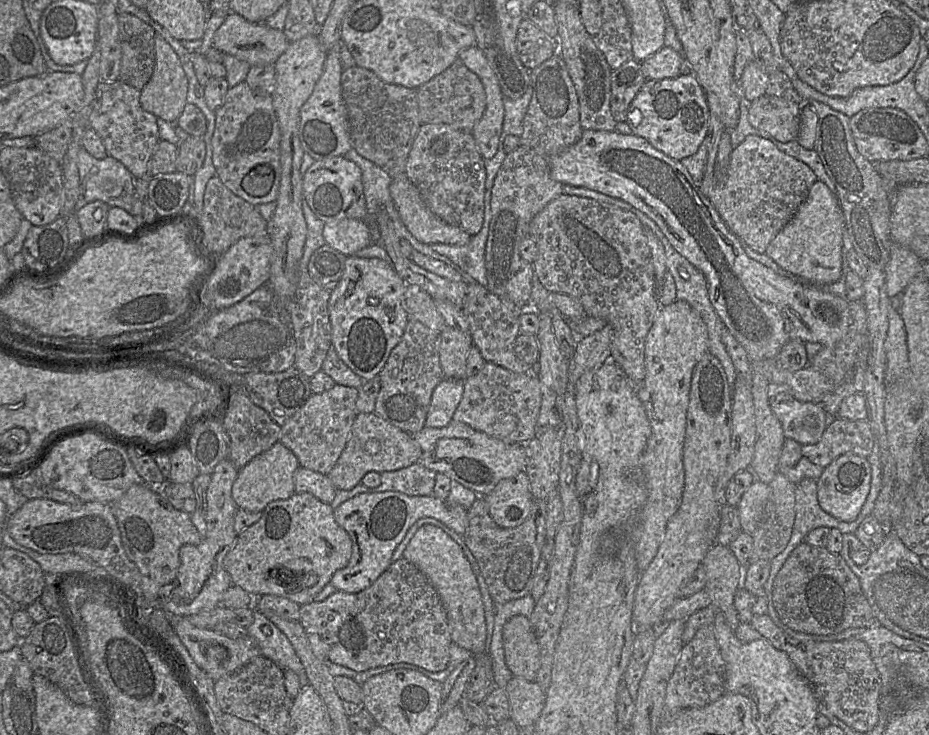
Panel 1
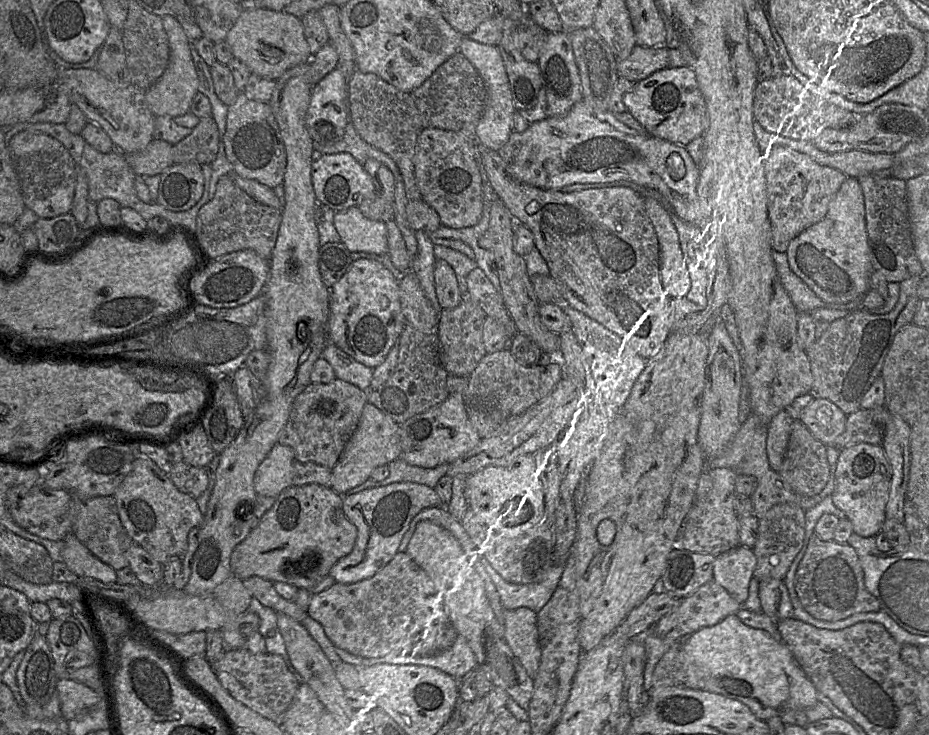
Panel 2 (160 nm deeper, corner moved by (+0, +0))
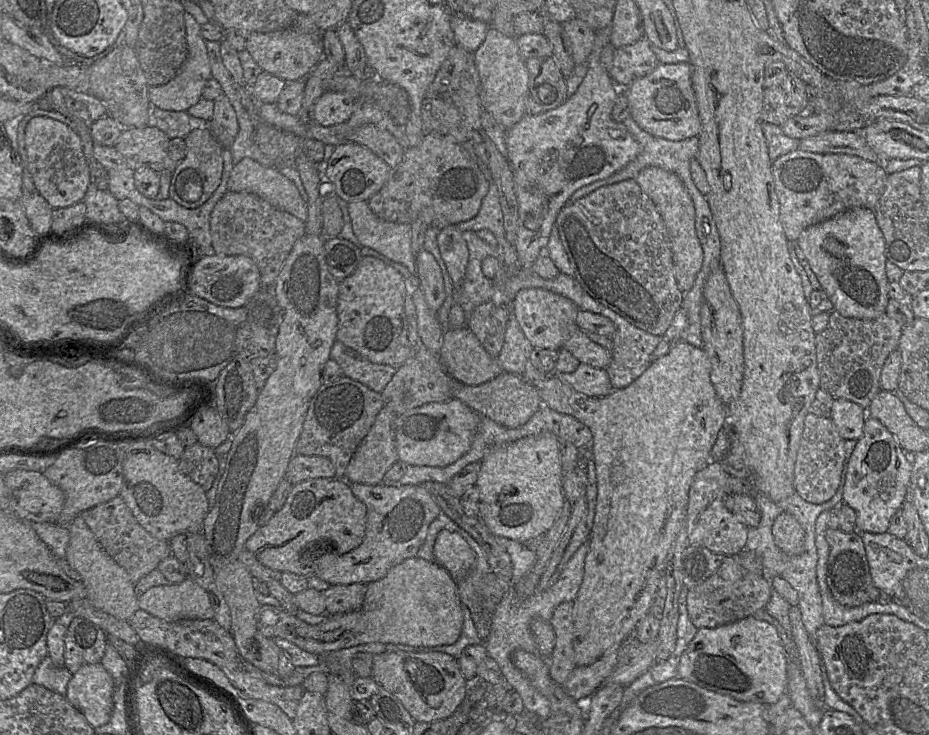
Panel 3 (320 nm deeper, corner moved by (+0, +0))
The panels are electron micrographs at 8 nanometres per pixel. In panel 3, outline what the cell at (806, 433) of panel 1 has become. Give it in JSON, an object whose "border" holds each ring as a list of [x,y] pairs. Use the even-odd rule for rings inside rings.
{"border":[[[842,398],[834,399],[830,419],[843,439],[859,440],[862,437],[865,409],[857,403]]]}

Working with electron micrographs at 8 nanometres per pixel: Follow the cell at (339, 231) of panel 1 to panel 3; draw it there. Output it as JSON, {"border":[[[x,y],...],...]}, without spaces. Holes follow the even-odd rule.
{"border":[[[368,201],[349,203],[348,212],[353,231],[362,246],[403,264],[415,274],[416,253],[412,250],[410,224],[379,218],[370,209]]]}

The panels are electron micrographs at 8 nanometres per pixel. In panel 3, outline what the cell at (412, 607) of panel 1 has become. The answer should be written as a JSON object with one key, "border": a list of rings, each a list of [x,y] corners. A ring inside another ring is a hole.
{"border":[[[367,584],[331,585],[323,591],[327,615],[336,615],[358,610],[364,601]]]}

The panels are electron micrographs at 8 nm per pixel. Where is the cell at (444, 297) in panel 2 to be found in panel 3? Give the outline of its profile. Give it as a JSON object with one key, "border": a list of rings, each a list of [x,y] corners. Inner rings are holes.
{"border":[[[456,225],[441,229],[437,240],[441,257],[456,289],[464,279],[469,261],[467,243]]]}

